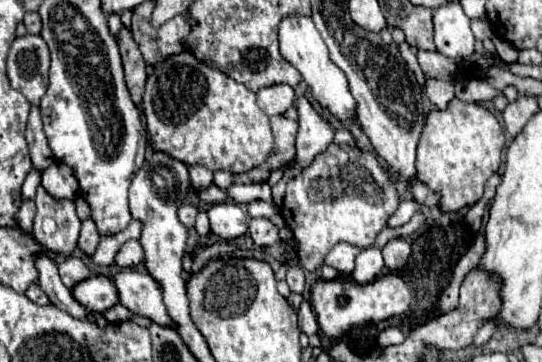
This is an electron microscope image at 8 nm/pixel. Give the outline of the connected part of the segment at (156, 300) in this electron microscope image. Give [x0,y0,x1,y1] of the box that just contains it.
[111,269,175,327]

